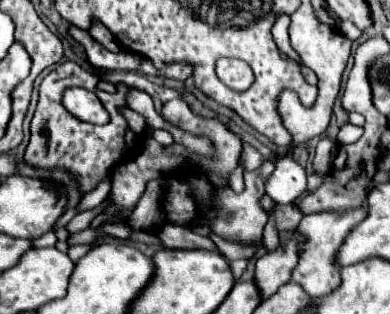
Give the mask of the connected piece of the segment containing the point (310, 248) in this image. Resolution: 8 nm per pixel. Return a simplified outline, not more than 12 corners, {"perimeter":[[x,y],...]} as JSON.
{"perimeter":[[345,213],[303,215],[301,257],[291,281],[309,297],[339,285],[335,253],[365,217]]}

